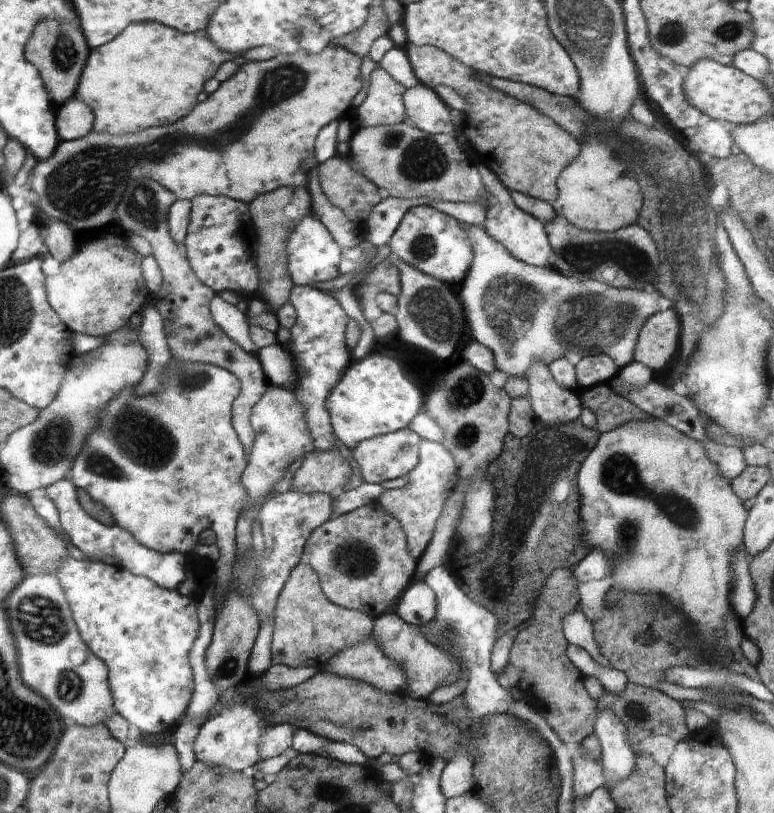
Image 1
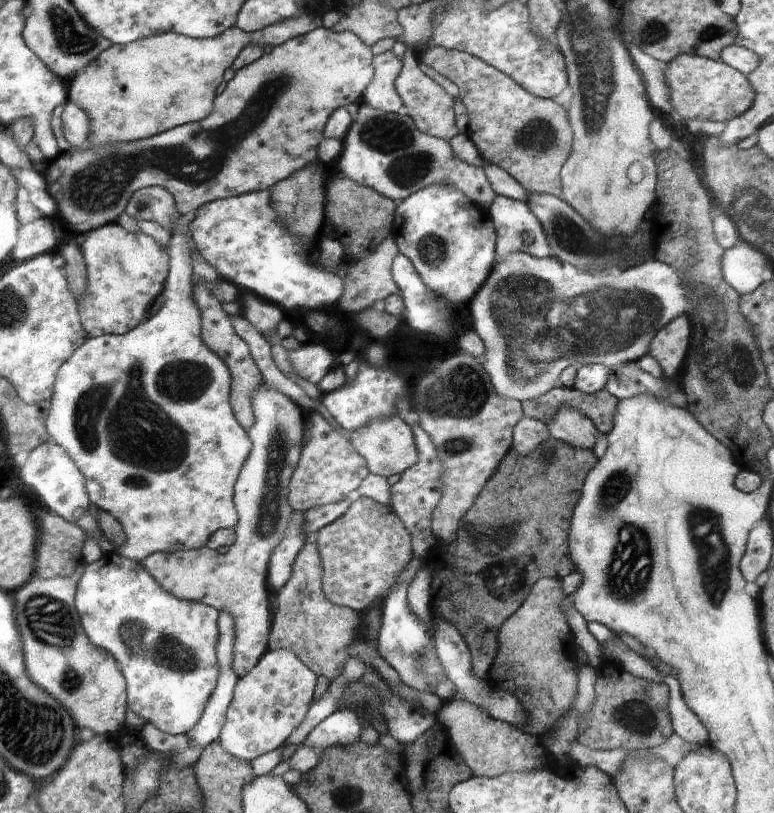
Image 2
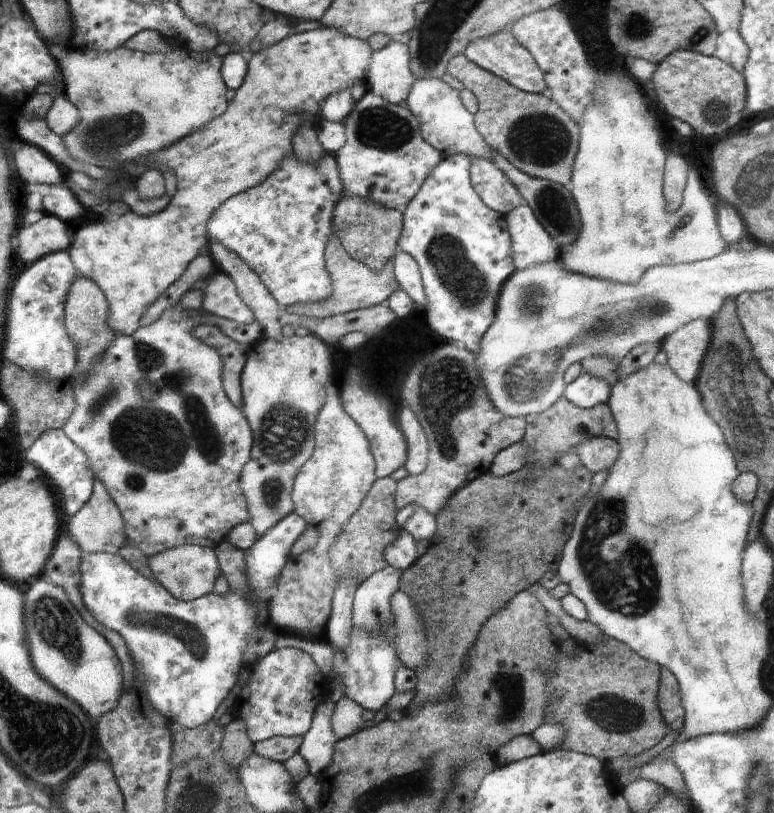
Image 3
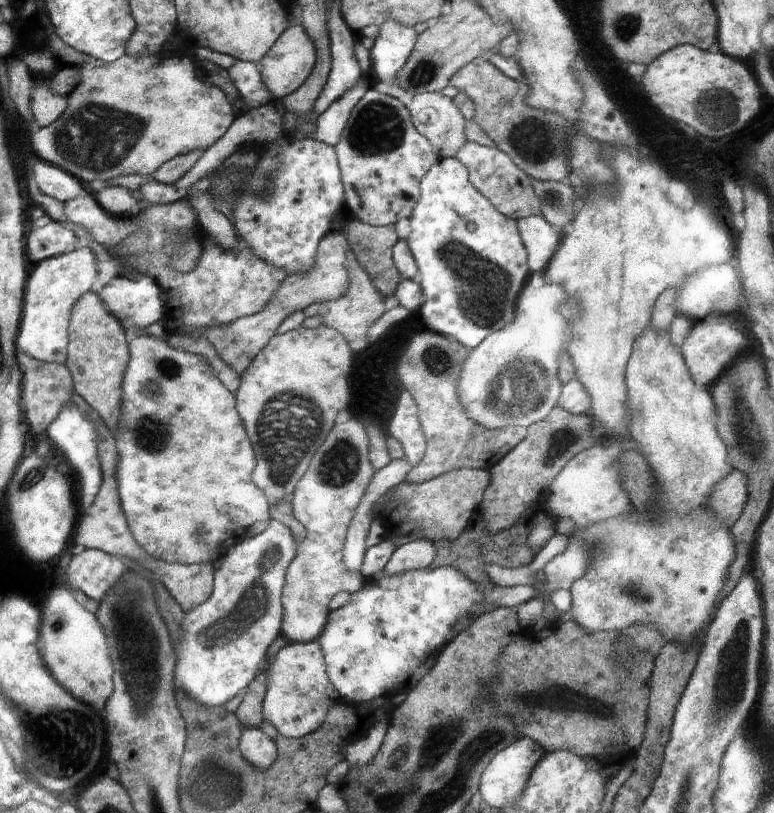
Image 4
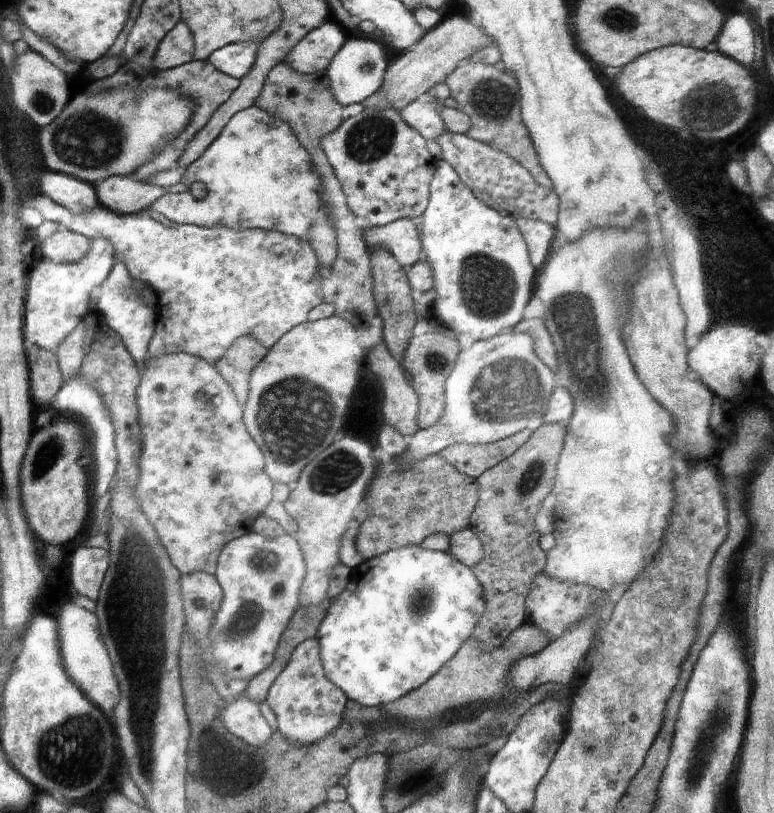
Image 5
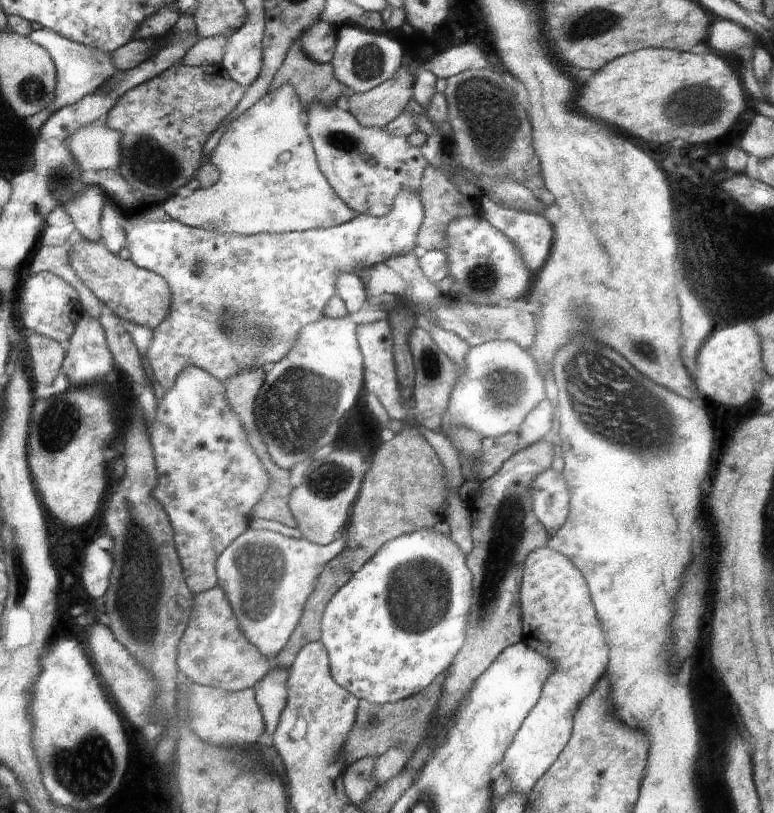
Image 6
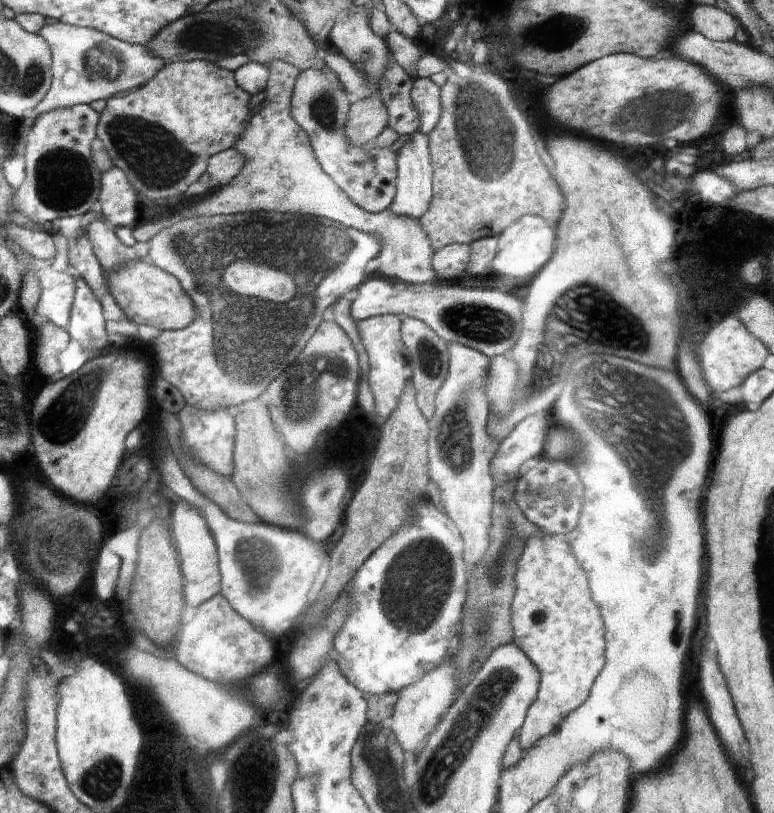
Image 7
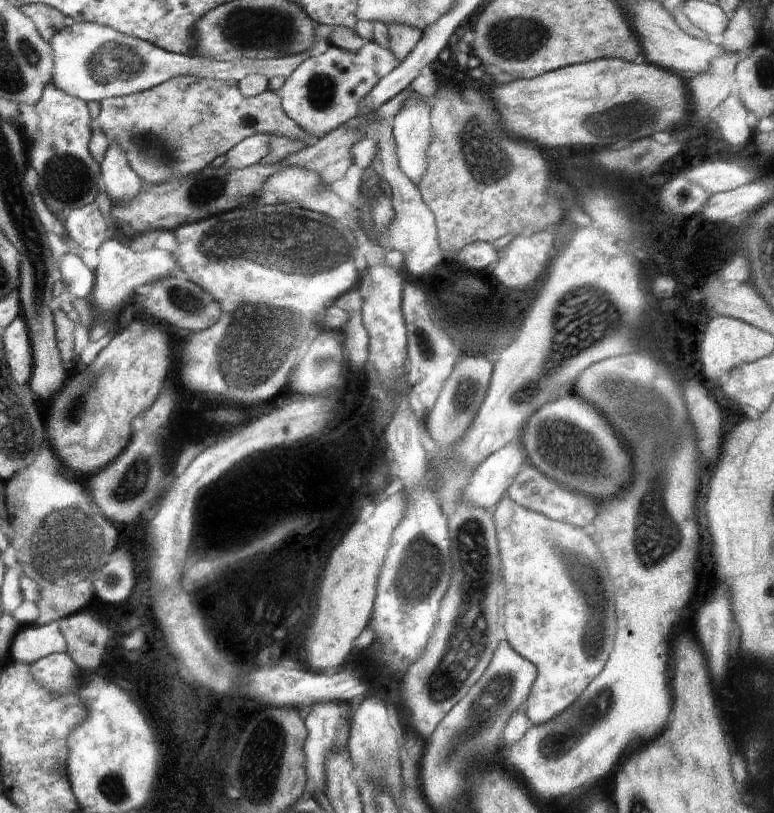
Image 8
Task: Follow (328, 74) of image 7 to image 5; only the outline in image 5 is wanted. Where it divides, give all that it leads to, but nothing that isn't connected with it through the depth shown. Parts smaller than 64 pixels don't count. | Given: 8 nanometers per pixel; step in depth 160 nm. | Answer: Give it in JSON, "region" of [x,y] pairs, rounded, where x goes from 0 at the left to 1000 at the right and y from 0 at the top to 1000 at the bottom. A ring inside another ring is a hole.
{"region":[[[470,133],[460,143],[443,148],[432,165],[424,165],[416,172],[416,185],[442,229],[452,260],[473,268],[481,278],[499,278],[506,273],[530,268],[539,271],[550,258],[554,244],[556,221],[558,221],[562,196],[553,186],[550,172],[534,160],[518,138],[501,133]]]}

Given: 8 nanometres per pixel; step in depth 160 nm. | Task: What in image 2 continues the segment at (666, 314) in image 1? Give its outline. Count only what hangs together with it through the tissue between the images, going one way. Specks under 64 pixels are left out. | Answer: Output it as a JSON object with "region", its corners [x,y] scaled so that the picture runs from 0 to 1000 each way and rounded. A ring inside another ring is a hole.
{"region":[[[881,389],[864,396],[842,417],[839,437],[854,450],[858,464],[871,465],[876,460],[889,433],[889,411],[891,399]]]}

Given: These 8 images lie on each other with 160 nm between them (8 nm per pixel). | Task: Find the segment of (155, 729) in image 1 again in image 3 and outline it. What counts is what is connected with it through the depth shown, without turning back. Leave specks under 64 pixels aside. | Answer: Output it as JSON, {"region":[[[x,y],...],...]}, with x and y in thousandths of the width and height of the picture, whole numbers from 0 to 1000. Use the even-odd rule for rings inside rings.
{"region":[[[377,629],[314,678],[317,695],[311,701],[323,721],[323,729],[297,724],[288,732],[274,728],[247,739],[225,736],[207,716],[195,715],[168,697],[164,688],[155,681],[107,680],[102,694],[107,742],[123,764],[161,785],[168,804],[173,804],[171,812],[178,812],[173,814],[173,824],[187,846],[194,866],[220,888],[227,887],[235,893],[251,895],[274,887],[282,868],[305,841],[307,827],[318,820],[313,814],[315,800],[326,790],[333,790],[336,777],[345,768],[346,758],[340,764],[336,753],[346,753],[351,726],[358,720],[370,690],[377,686],[377,670],[397,647],[394,637]]]}

